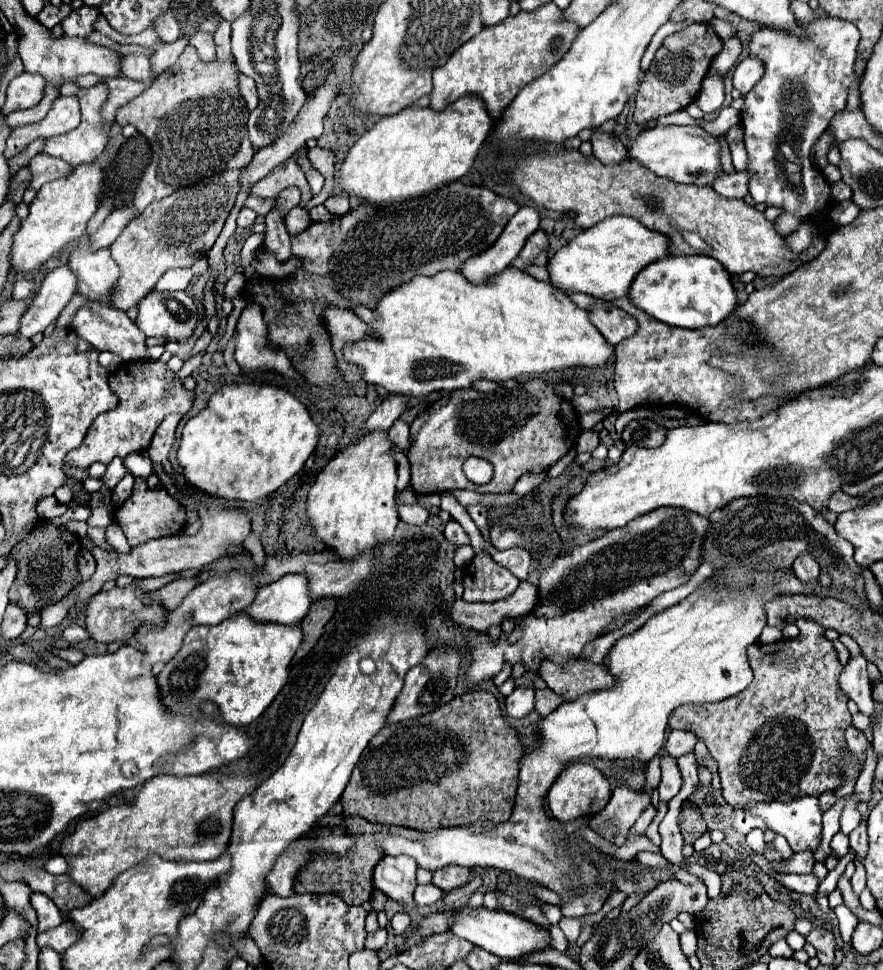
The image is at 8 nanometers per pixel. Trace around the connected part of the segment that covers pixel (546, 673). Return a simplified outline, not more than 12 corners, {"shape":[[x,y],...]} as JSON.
{"shape":[[541,662],[539,676],[563,702],[617,682],[603,664]]}

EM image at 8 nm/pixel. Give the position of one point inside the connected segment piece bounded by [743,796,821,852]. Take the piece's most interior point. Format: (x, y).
(799, 821)

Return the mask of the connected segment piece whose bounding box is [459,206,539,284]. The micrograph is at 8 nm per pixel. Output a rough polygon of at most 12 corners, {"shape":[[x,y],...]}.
{"shape":[[529,206],[507,222],[489,252],[471,256],[459,272],[471,284],[503,272],[539,228]]}

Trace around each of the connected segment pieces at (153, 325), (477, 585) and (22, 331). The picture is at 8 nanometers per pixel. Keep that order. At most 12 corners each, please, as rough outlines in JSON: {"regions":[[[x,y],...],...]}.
{"regions":[[[153,290],[137,306],[147,336],[187,342],[199,322],[185,292]],[[487,552],[463,572],[467,602],[497,602],[519,580]],[[67,266],[45,276],[15,336],[43,332],[71,300]]]}

